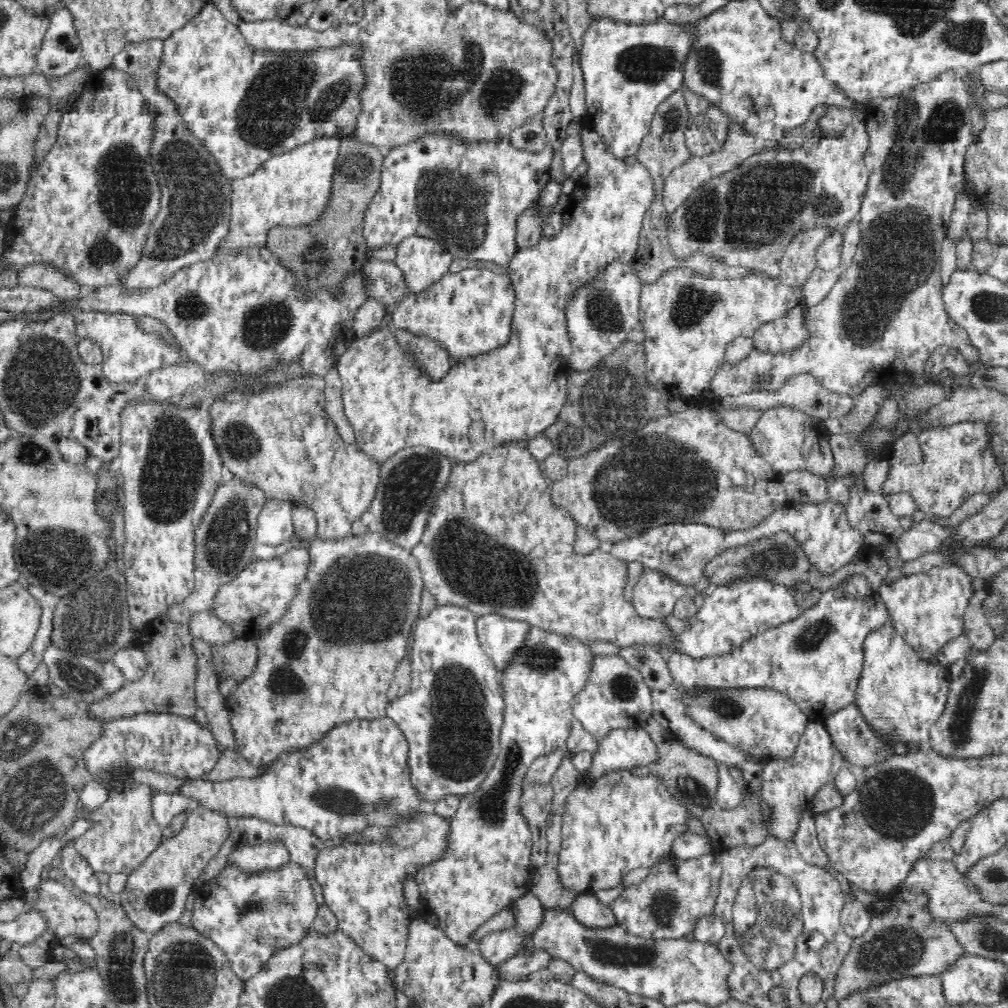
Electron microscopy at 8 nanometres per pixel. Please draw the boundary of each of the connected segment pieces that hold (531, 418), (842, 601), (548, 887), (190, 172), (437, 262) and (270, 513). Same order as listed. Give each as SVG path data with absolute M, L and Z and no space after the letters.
M586 126L582 141L583 160L588 161L588 172L577 180L576 190L567 200L562 232L554 238L544 238L544 241L538 241L530 248L516 251L507 268L503 269L515 292L515 312L508 345L492 350L490 354L452 365L440 382L432 382L425 372L413 365L415 360L401 349L397 334L386 325L364 338L357 338L340 355L335 366L342 379L344 416L356 433L359 450L378 464L415 444L433 448L453 462L468 462L505 440L530 440L557 421L567 397L563 386L566 373L570 370L568 359L572 352L565 319L567 300L588 279L601 273L608 261L633 259L644 218L655 198L653 180L635 160L635 156L626 160L613 158L605 151L600 134L588 130Z
M852 576L845 586L824 589L819 602L805 610L790 623L752 636L738 648L718 656L692 657L676 650L667 663L670 675L677 687L687 697L700 696L706 692L726 691L727 689L771 689L789 696L810 721L824 723L847 704L855 702L861 664L863 663L863 642L866 635L889 618L878 591L868 587L862 576Z
M563 806L556 812L552 827L547 827L547 861L534 870L531 891L542 901L547 910L566 910L574 904L578 895L566 887L558 873L559 850L561 849L561 827Z
M148 39L139 43L126 43L123 48L113 58L114 68L126 72L132 76L135 86L144 98L146 103L145 112L152 116L154 120L154 136L149 144L150 166L152 172L158 180L161 190L160 210L156 216L151 218L145 236L145 243L137 258L136 264L132 265L123 277L117 280L117 286L125 290L145 290L156 288L164 284L172 274L180 272L182 268L188 268L192 264L204 262L208 258L213 258L217 242L228 232L231 181L224 178L217 166L214 157L208 149L188 131L184 120L177 114L174 104L168 97L164 97L158 87L156 87L156 70L160 65L163 51L163 39Z
M409 236L394 246L395 265L403 276L408 294L420 294L438 282L452 264L453 256L436 240Z
M268 499L257 516L257 543L281 546L294 538L294 504Z

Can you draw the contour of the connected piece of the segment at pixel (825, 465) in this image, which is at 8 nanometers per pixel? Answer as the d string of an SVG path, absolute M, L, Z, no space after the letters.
M776 405L763 411L747 438L756 452L779 474L795 470L824 476L833 470L835 460L823 419L811 417L795 408Z

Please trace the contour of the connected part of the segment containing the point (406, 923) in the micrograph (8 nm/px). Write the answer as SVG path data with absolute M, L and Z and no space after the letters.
M419 807L412 809L409 812L409 815L410 816L408 816L408 818L400 818L400 820L396 822L396 826L384 828L385 839L378 839L376 841L374 841L374 839L366 839L365 841L357 840L352 842L350 842L350 840L346 840L346 842L341 841L337 845L323 848L319 854L316 855L315 865L313 868L316 882L321 886L321 890L323 891L323 899L325 900L324 904L326 904L327 907L335 914L337 928L346 936L349 936L349 938L351 938L368 956L371 956L374 960L381 962L386 967L386 972L392 985L395 984L396 968L398 968L398 966L400 966L400 962L404 960L408 944L410 924L412 920L419 918L418 908L408 905L408 897L404 897L406 896L406 889L404 889L404 886L406 886L406 882L408 882L408 880L414 880L418 885L420 872L423 872L426 866L438 863L440 860L444 859L444 856L448 855L448 850L450 850L450 832L452 832L451 825L453 820L450 817L439 816L439 813L428 814L428 812L420 810Z

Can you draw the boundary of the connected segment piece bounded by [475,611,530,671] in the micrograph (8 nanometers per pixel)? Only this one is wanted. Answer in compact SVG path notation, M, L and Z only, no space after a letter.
M491 611L477 616L475 623L479 643L499 671L521 645L529 626L528 623L511 620Z

